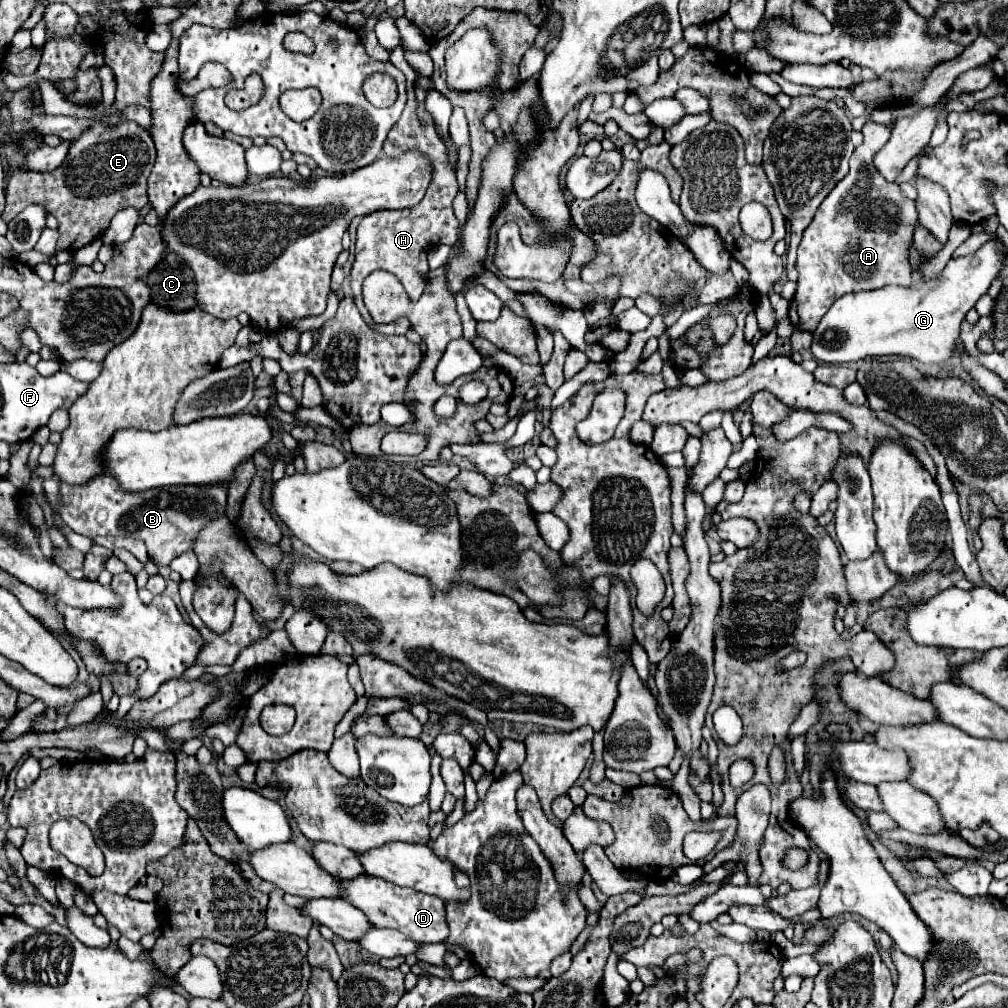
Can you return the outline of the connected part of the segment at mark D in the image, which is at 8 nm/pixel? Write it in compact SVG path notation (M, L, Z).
M361 874L361 878L349 880L337 878L337 884L341 886L341 898L357 906L373 926L395 928L417 942L443 942L449 934L445 922L445 906L441 898L433 898L431 894L423 894L413 888L401 888L393 882L369 874Z

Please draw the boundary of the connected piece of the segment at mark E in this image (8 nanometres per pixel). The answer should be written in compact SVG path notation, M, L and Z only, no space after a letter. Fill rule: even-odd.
M121 122L115 126L97 124L83 132L69 148L65 162L47 174L15 172L5 190L5 210L1 218L9 222L29 204L41 204L59 220L57 250L77 252L81 246L101 238L111 218L125 208L143 210L147 200L147 176L155 164L155 144L149 132L137 122Z

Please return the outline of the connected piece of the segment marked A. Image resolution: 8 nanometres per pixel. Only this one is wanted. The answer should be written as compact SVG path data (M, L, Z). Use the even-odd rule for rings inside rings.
M867 122L861 132L865 140L851 156L849 174L821 202L799 244L799 280L789 306L789 320L801 330L813 332L823 314L843 294L883 288L887 284L911 284L907 250L917 224L915 202L905 198L897 184L881 178L873 166L873 156L889 140L891 128Z

